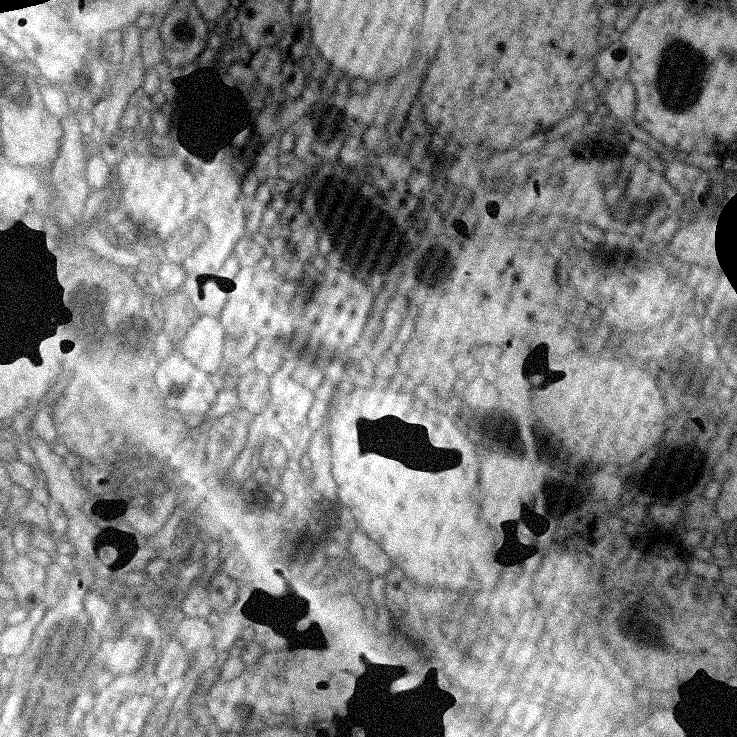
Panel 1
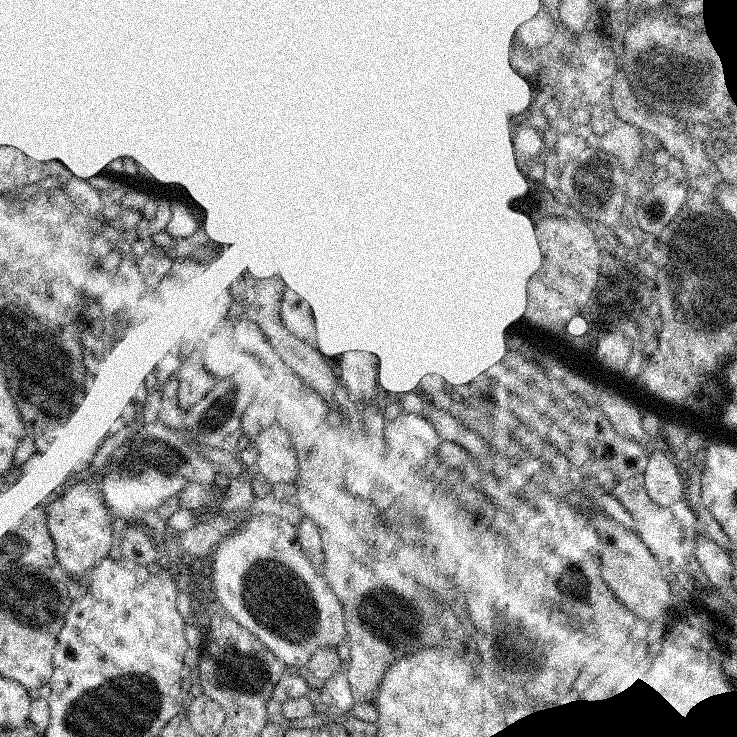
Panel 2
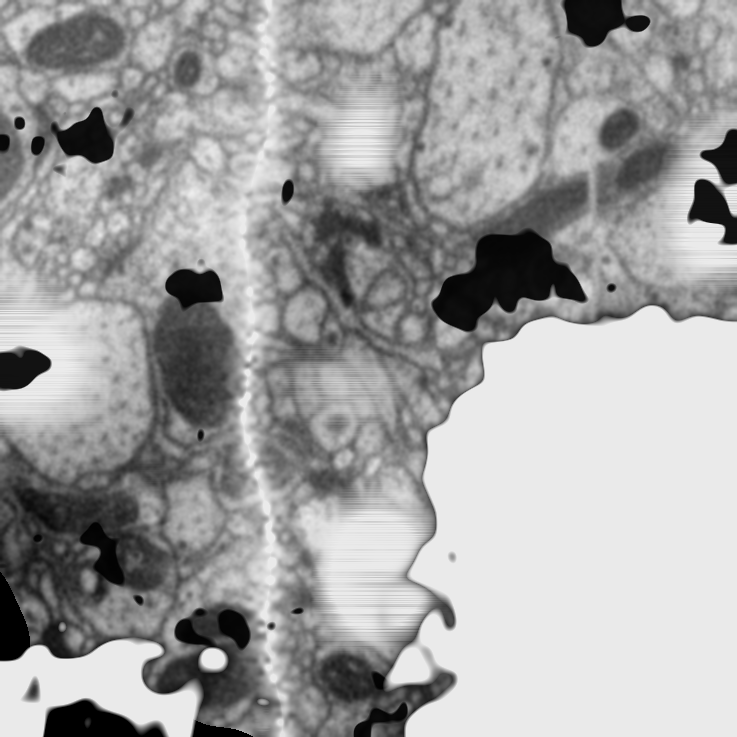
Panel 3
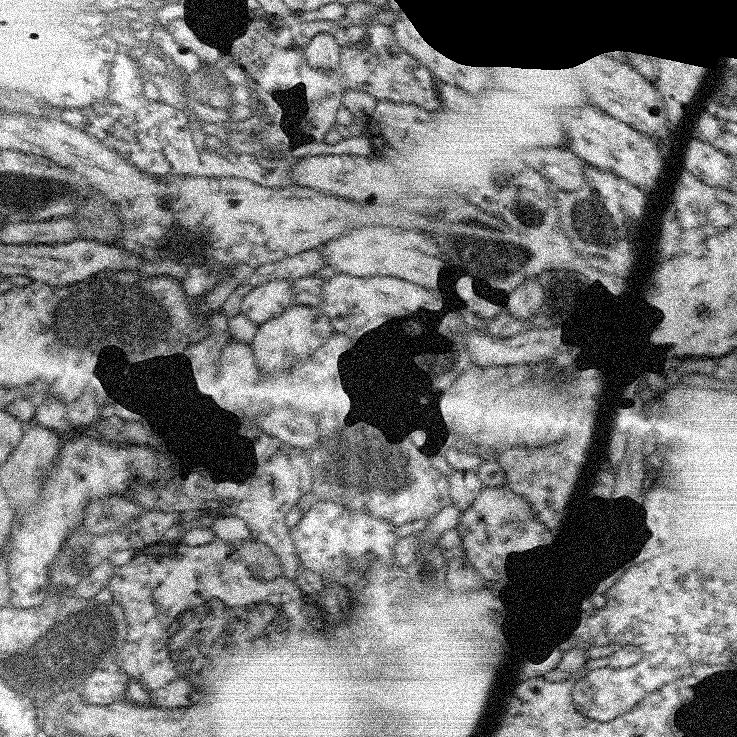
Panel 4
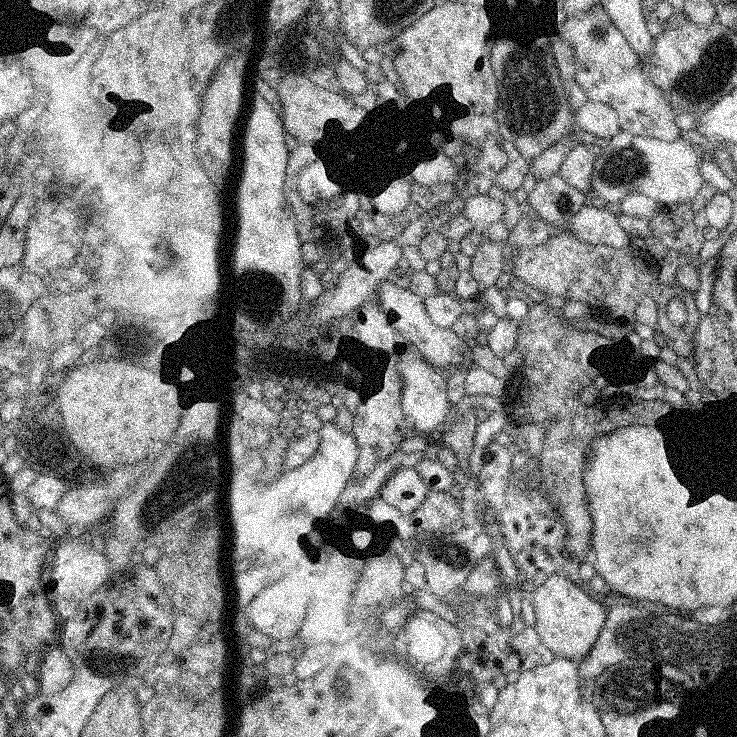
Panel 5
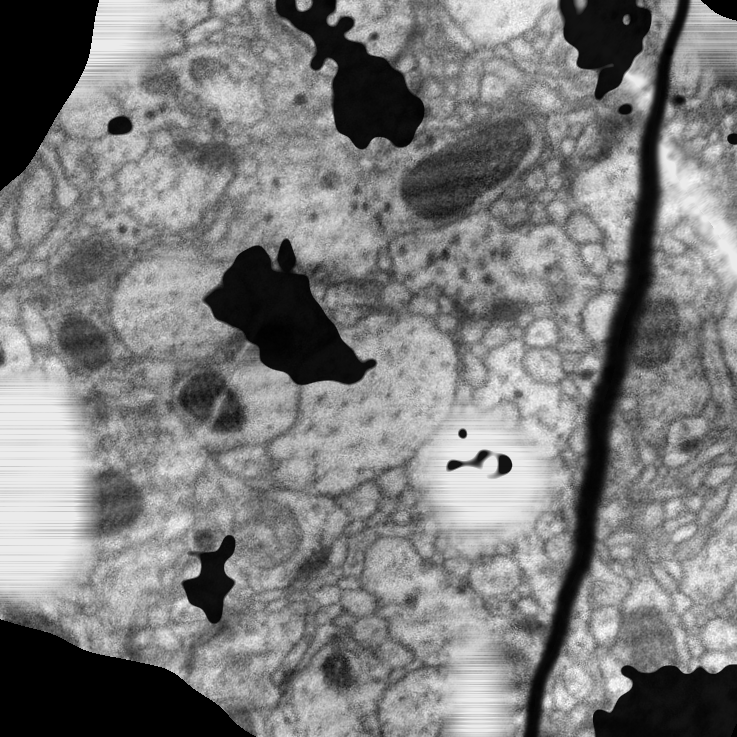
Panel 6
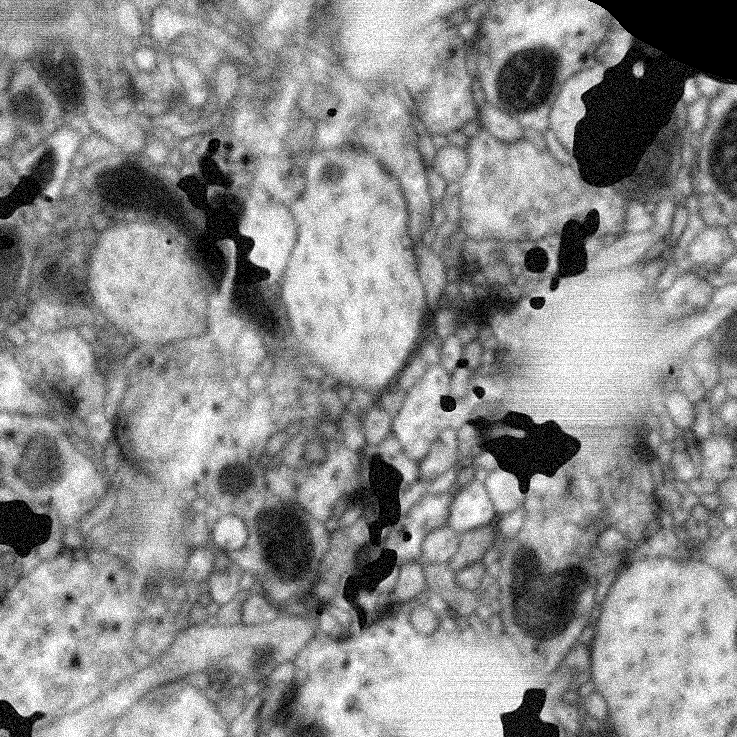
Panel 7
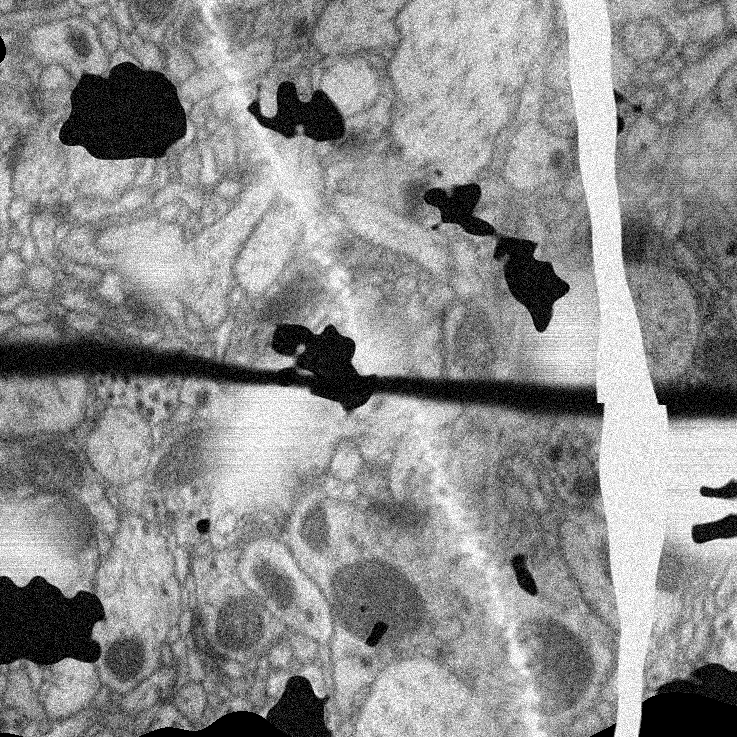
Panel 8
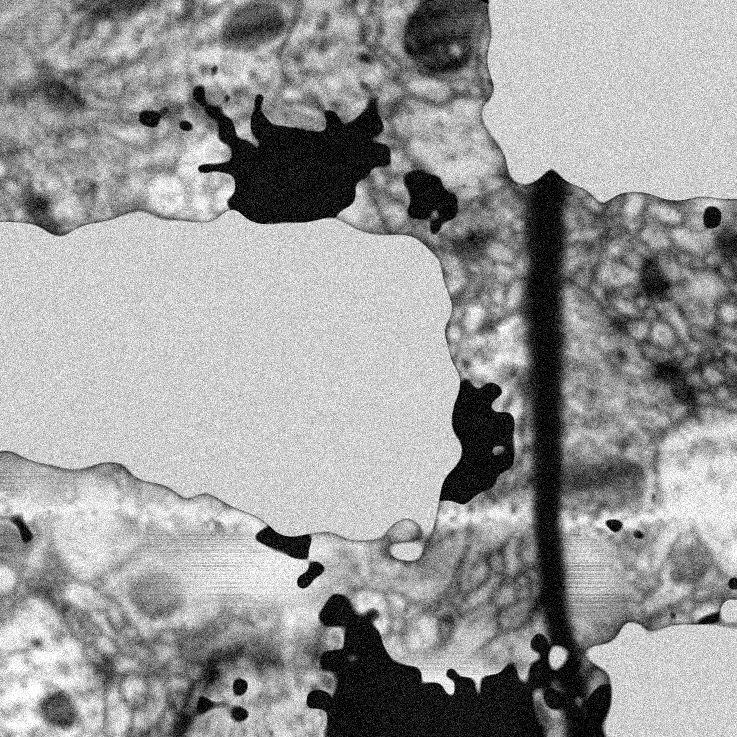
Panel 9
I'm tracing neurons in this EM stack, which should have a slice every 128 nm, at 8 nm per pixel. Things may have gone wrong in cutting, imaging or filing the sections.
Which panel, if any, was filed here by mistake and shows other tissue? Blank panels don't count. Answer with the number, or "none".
4

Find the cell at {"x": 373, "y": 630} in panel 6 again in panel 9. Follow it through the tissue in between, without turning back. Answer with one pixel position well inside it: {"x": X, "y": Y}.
{"x": 427, "y": 86}

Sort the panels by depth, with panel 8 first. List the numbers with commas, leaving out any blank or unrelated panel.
8, 5, 2, 3, 9, 7, 1, 6

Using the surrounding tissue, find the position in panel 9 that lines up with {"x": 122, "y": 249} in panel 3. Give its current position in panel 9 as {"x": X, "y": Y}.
{"x": 660, "y": 363}

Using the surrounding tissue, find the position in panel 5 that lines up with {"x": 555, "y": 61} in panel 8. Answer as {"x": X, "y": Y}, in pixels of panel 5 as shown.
{"x": 165, "y": 159}

